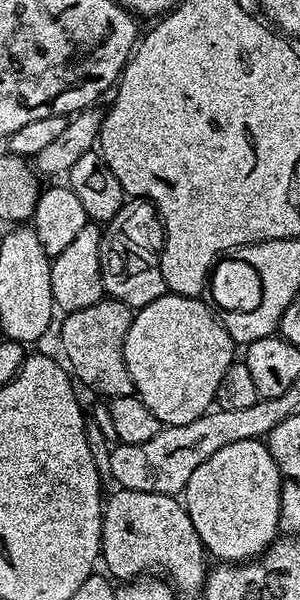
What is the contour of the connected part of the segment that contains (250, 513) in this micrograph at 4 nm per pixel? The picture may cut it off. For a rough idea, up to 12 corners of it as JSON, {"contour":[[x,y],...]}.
{"contour":[[263,440],[214,451],[182,494],[217,562],[278,536],[282,474]]}

